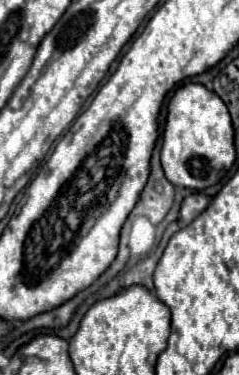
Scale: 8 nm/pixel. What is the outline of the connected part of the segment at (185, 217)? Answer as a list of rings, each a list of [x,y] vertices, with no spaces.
[[[200,192],[184,198],[180,208],[180,226],[188,226],[196,216],[200,216],[208,208],[208,204],[210,204],[210,196]]]

